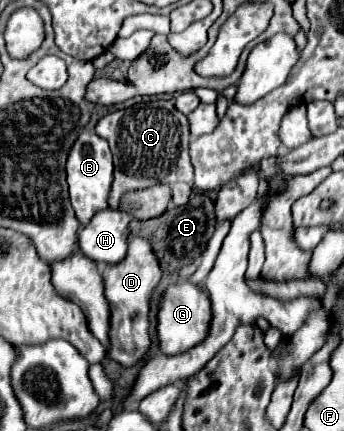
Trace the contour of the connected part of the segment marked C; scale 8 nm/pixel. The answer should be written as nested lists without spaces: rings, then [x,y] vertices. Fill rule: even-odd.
[[[171,100],[139,102],[129,108],[103,116],[97,124],[97,134],[105,138],[113,152],[115,180],[109,196],[109,206],[117,209],[125,192],[143,190],[155,184],[193,182],[193,166],[189,162],[189,120]]]

